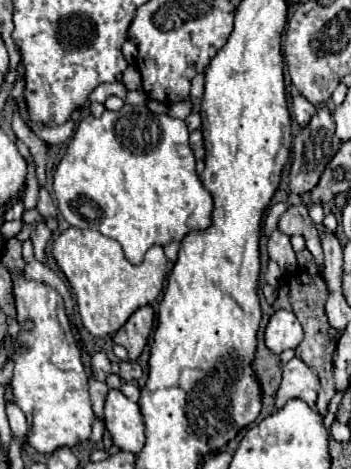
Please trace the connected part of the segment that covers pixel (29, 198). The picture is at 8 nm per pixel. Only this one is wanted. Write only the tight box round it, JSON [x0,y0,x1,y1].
[23,164,39,210]

